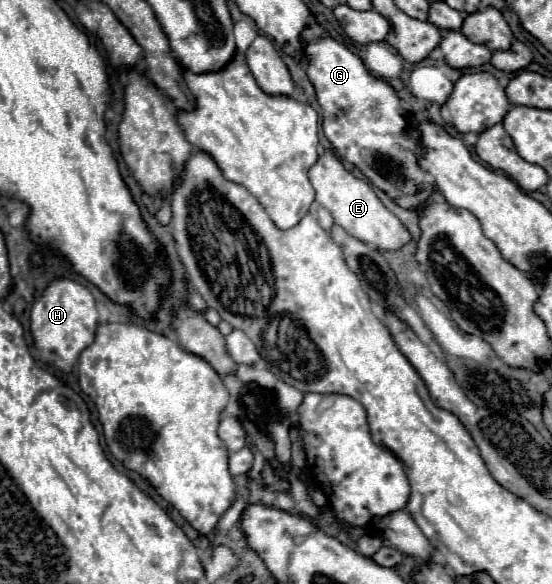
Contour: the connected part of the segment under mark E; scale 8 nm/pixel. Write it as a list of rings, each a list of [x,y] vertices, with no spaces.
[[[325,150],[317,162],[309,168],[309,180],[315,188],[315,200],[327,208],[341,228],[345,228],[351,236],[359,238],[361,242],[373,244],[377,250],[397,250],[405,242],[409,242],[409,232],[407,228],[399,222],[399,218],[389,212],[375,190],[361,178],[355,178],[335,156],[335,152]]]

